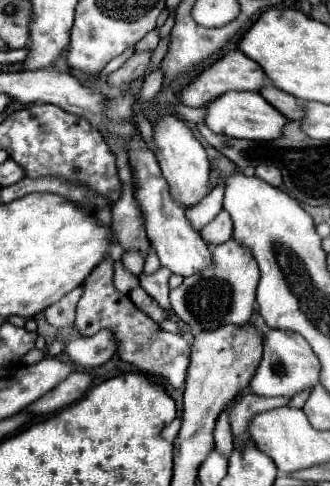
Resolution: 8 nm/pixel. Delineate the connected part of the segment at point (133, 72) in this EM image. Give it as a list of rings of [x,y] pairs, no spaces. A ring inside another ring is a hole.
[[[151,50],[135,52],[119,70],[109,74],[107,82],[111,86],[121,86],[121,84],[127,84],[127,82],[131,82],[135,78],[141,78],[147,72],[147,68],[151,66],[151,56],[153,56]]]

